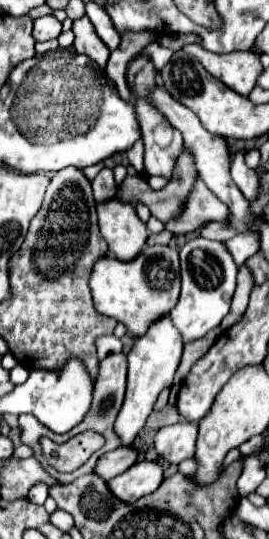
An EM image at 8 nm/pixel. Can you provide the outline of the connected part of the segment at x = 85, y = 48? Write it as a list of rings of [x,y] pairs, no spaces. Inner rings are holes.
[[[84,16],[80,20],[74,20],[74,34],[76,34],[76,40],[74,40],[74,48],[78,54],[86,54],[90,60],[94,60],[102,70],[106,68],[106,62],[108,62],[108,56],[110,56],[110,50],[108,46],[96,36],[94,28],[92,28],[92,22]]]

